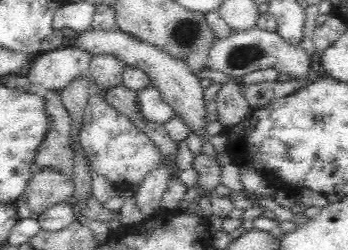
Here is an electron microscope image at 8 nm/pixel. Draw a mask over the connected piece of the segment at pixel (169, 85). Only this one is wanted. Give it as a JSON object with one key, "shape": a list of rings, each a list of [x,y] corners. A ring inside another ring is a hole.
{"shape":[[[120,30],[115,32],[84,32],[77,37],[77,47],[89,49],[92,53],[117,53],[117,56],[128,65],[134,65],[143,69],[150,76],[151,85],[154,86],[164,98],[164,101],[174,110],[175,115],[180,117],[190,132],[196,137],[208,137],[208,111],[211,107],[206,106],[204,90],[200,84],[201,79],[192,73],[190,66],[184,61],[151,48],[140,41],[130,39],[130,36]],[[207,107],[207,108],[206,108]]]}

